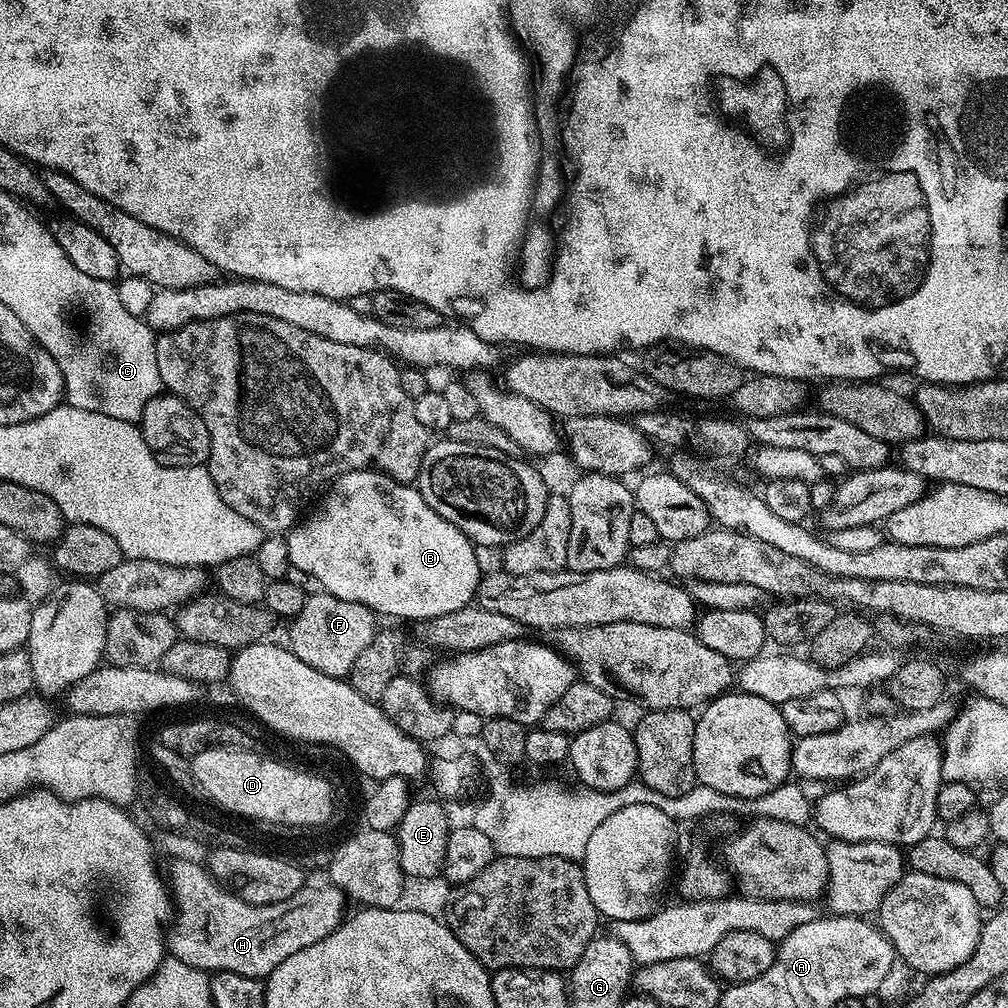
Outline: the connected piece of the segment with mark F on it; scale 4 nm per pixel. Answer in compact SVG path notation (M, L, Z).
M316 590L316 593L305 599L302 610L287 625L288 640L286 646L306 666L314 666L327 676L347 677L352 671L358 654L370 646L370 642L376 637L378 631L377 613L358 602L346 602L337 596L331 596L323 590Z

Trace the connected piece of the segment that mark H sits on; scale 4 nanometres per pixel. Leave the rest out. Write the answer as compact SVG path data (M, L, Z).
M180 864L180 870L174 875L174 882L176 882L176 892L174 888L174 896L180 899L180 909L176 912L176 921L173 922L172 928L170 924L170 931L167 933L166 942L170 947L171 955L177 956L182 962L186 962L195 968L201 968L203 972L233 972L234 974L246 974L247 976L255 976L257 978L266 978L276 969L279 964L286 962L286 958L290 958L290 954L298 954L298 950L306 950L306 946L314 946L314 942L322 942L322 938L329 936L338 925L345 919L346 911L344 912L344 904L346 905L346 897L339 888L336 888L331 882L323 882L317 888L305 886L299 888L296 893L290 898L286 898L277 904L248 904L241 896L237 896L235 891L228 892L211 871L200 871L199 868L193 867L192 864Z

